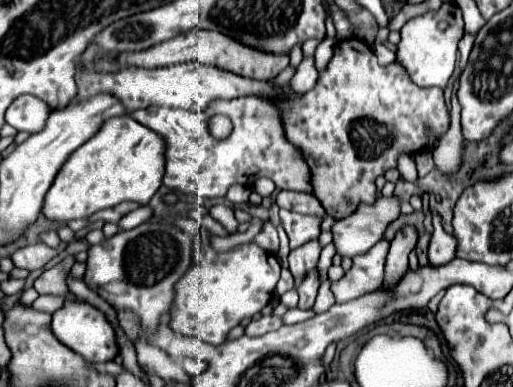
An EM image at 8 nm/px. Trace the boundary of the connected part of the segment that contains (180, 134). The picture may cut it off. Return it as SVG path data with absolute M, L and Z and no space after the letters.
M244 96L230 102L214 102L210 116L214 114L226 114L232 120L232 132L224 140L216 140L208 132L208 116L182 110L182 108L140 108L138 112L132 112L130 116L144 126L152 128L166 140L166 174L162 184L168 186L171 191L180 192L186 195L195 195L200 198L222 198L226 196L228 188L232 184L242 184L246 188L252 188L254 182L262 176L270 178L278 190L296 190L296 192L312 192L310 184L310 170L308 164L302 160L302 154L298 148L294 148L286 136L280 122L280 110L274 106L272 100L260 98L260 96Z

